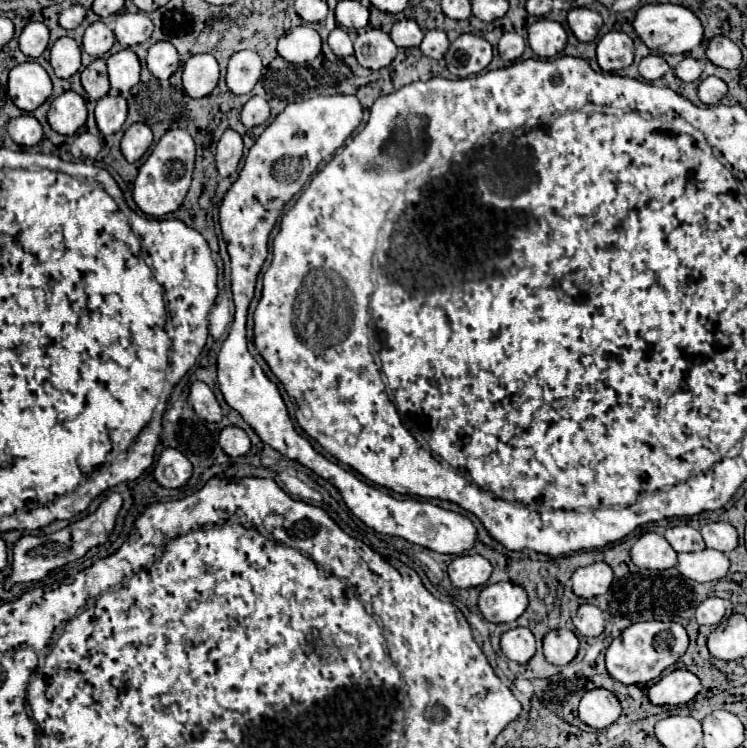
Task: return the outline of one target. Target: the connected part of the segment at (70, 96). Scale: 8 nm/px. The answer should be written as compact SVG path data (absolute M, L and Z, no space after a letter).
M68 90L52 100L48 110L48 122L58 134L74 134L86 122L86 102L80 94Z

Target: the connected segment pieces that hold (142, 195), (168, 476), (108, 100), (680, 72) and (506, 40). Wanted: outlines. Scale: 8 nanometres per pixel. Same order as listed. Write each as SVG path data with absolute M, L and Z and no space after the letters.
M174 128L174 130L166 132L154 146L148 160L138 170L134 190L132 190L134 202L138 204L138 208L144 214L154 216L154 218L178 210L188 188L190 188L192 170L194 170L194 140L192 140L192 136L182 128Z
M166 448L154 468L154 478L164 488L182 488L192 476L192 464L190 460L174 450Z
M110 92L96 104L96 124L102 134L116 134L126 122L126 100L118 92Z
M686 56L686 58L676 66L674 72L676 72L676 76L678 76L680 80L684 80L684 82L696 82L696 80L700 78L702 70L704 70L704 62Z
M508 32L500 38L498 42L498 54L502 60L506 62L512 62L512 60L518 60L524 52L524 38L516 32Z

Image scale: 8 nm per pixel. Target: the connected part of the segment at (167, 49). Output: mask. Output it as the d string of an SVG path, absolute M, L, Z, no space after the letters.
M170 42L152 44L148 48L146 66L158 80L168 80L180 66L180 58L178 58L176 48Z

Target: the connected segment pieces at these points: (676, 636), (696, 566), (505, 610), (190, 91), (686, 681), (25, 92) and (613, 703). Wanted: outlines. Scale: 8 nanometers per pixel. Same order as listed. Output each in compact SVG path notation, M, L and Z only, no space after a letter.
M638 622L626 628L606 650L606 670L622 684L646 684L676 664L688 648L688 634L678 622Z
M700 550L690 554L678 554L678 570L682 576L694 582L714 582L728 574L730 562L718 550Z
M498 582L486 586L478 596L478 608L488 622L514 622L528 606L522 586Z
M194 54L184 62L184 90L190 98L204 98L216 86L220 78L218 62L212 54Z
M674 670L650 686L648 698L652 704L658 704L658 706L664 706L664 704L676 706L676 704L692 702L700 690L702 690L700 680L692 672Z
M38 62L18 64L10 70L8 94L20 110L34 112L52 94L50 76Z
M596 688L582 696L580 708L578 708L578 718L584 724L588 724L590 728L602 730L602 728L610 726L612 722L616 722L620 712L622 712L622 708L620 708L618 698L604 688Z

